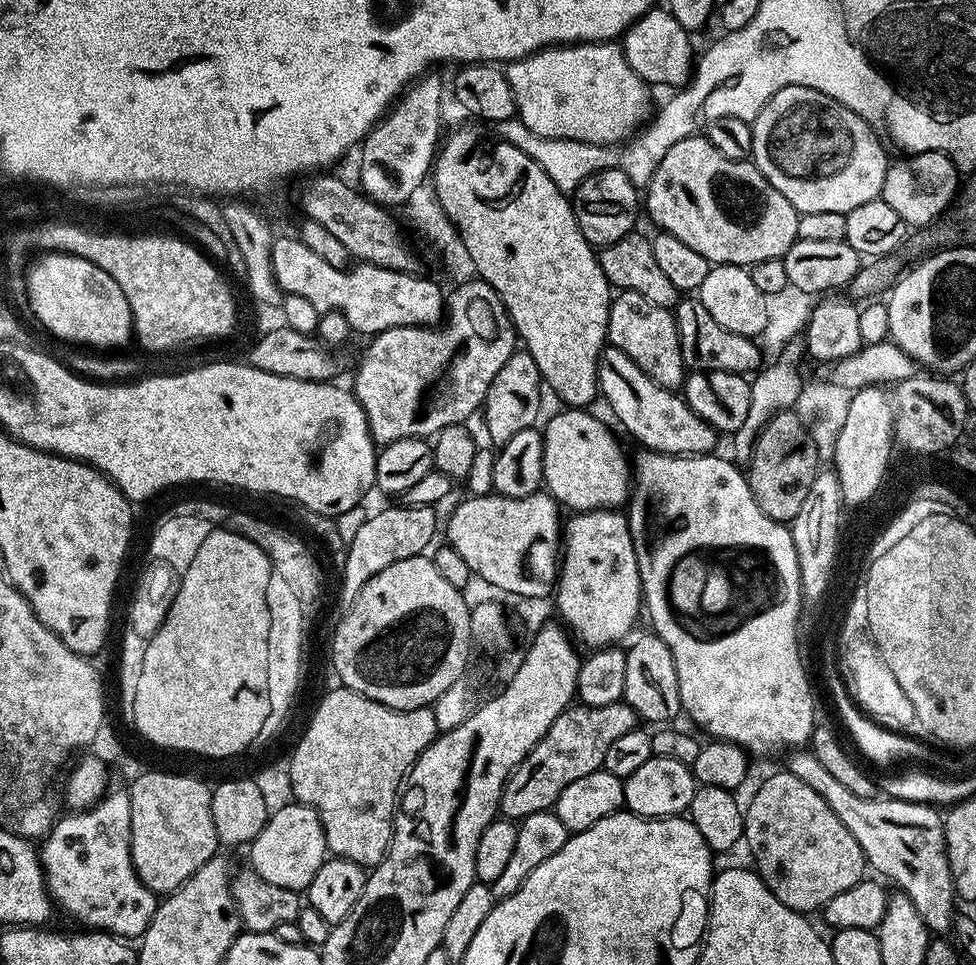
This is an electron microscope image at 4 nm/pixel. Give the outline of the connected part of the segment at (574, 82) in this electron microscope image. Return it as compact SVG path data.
M616 42L566 44L544 48L507 65L510 90L514 90L516 116L542 138L562 138L605 146L620 146L632 139L653 115L654 103L649 85L626 62L624 49Z

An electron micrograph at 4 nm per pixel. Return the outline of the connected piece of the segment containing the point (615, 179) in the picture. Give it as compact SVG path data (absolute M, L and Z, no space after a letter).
M607 168L586 178L570 196L582 234L593 246L613 244L637 227L636 215L642 212L642 196L628 175L617 168Z

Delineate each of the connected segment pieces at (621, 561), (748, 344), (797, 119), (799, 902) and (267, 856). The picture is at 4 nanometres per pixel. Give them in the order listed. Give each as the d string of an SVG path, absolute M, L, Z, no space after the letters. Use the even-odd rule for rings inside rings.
M599 508L593 512L577 512L569 517L569 520L567 517L562 524L562 555L554 585L556 612L561 616L559 619L570 629L571 635L581 645L584 643L588 650L611 648L627 641L633 635L632 627L635 626L636 619L639 616L641 619L642 616L640 571L638 558L634 554L634 542L630 536L628 517L623 511L610 508Z
M681 298L676 301L674 309L678 338L682 346L682 358L685 369L701 372L738 372L752 374L761 367L761 345L753 337L731 333L710 316L706 306L699 298Z
M786 86L782 90L778 90L778 94L774 94L768 99L763 110L758 113L755 120L751 121L751 125L752 155L750 159L752 163L764 175L766 182L770 182L770 186L774 186L774 190L778 190L778 194L782 194L782 198L786 198L786 202L790 202L790 206L794 206L797 212L819 214L821 210L834 210L847 214L850 210L854 210L854 206L862 206L862 202L875 200L883 193L884 179L886 178L890 157L884 153L884 148L880 145L880 140L876 137L879 135L874 131L871 124L866 123L858 114L854 114L854 110L842 106L834 98L806 86Z
M780 770L773 776L768 776L756 788L756 793L752 796L752 801L746 804L744 808L744 840L748 848L752 851L752 860L755 871L758 873L759 879L763 880L764 886L772 891L773 901L777 904L784 904L786 907L797 914L812 914L815 910L823 909L824 905L830 902L830 898L834 898L834 894L842 894L842 890L850 890L850 886L854 886L858 881L865 879L866 861L862 846L858 846L858 842L854 842L854 834L850 834L850 830L846 830L846 826L842 826L842 822L838 822L838 814L834 814L834 810L830 810L830 806L826 806L826 802L822 798L822 794L817 794L815 790L810 790L810 786L806 786L806 782L802 782L802 778L794 778L794 774L790 774L787 770Z
M291 802L273 811L268 817L266 826L262 826L262 834L254 838L247 849L250 866L266 882L273 886L286 886L286 890L303 893L314 882L314 874L329 855L326 838L322 830L322 822L314 809L307 804Z

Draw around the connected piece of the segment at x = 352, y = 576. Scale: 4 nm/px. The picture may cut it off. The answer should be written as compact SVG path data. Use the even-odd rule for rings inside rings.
M435 507L384 508L381 512L373 511L366 522L362 522L358 535L347 541L348 553L344 556L344 588L348 594L355 594L374 578L386 566L394 566L394 562L402 562L406 558L414 558L429 551L428 543L436 536Z

